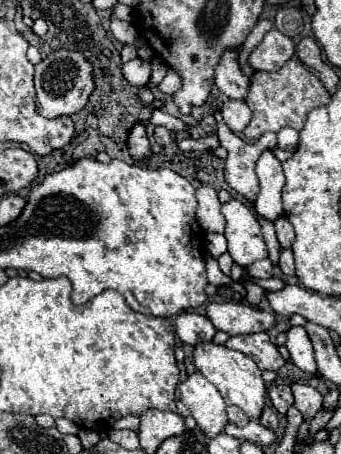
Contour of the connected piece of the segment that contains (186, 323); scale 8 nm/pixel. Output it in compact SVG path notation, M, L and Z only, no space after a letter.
M181 312L175 320L175 332L183 344L197 346L201 342L211 342L217 330L207 316L197 312Z

